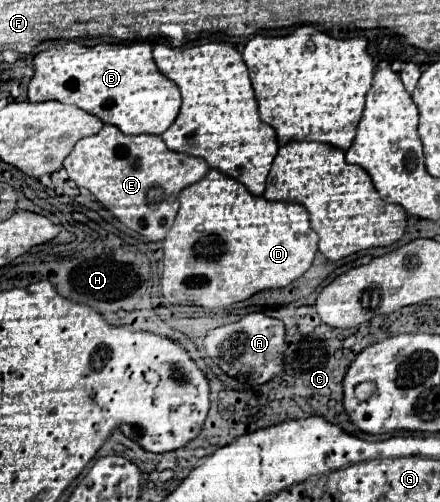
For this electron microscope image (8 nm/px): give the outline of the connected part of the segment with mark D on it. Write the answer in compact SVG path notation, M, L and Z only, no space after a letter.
M211 168L205 178L201 178L199 182L183 188L183 192L179 192L179 204L181 206L179 206L179 212L175 216L175 222L173 222L171 230L167 232L167 236L163 240L163 252L165 252L165 256L163 256L163 278L161 278L161 288L163 290L161 290L161 294L163 294L163 298L169 304L197 304L197 306L203 306L203 308L209 308L209 310L217 312L217 308L227 308L233 302L247 300L249 296L253 296L259 290L283 288L287 284L291 284L293 280L297 280L301 274L305 274L309 270L309 266L311 266L311 262L315 258L315 252L317 252L317 234L309 226L307 210L301 204L283 202L283 200L271 202L271 200L265 200L263 196L253 196L241 182L225 176L221 170Z

